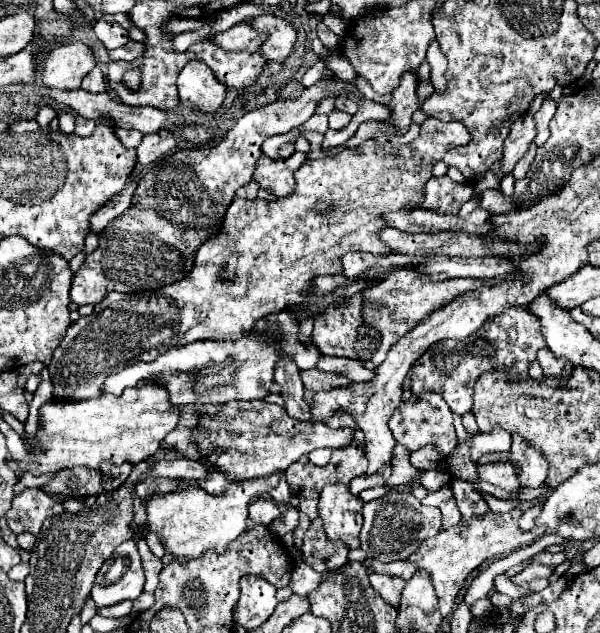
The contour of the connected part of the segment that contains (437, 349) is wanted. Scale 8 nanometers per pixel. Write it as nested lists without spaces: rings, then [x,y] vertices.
[[[506,309],[500,315],[488,319],[472,337],[462,341],[442,341],[432,345],[414,365],[410,373],[412,393],[434,391],[444,397],[452,413],[464,415],[472,407],[472,391],[476,379],[492,369],[508,369],[510,377],[528,377],[528,365],[536,359],[538,349],[546,347],[540,335],[540,321],[528,313],[528,309]]]

